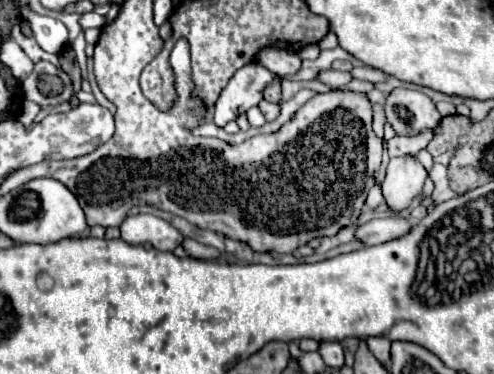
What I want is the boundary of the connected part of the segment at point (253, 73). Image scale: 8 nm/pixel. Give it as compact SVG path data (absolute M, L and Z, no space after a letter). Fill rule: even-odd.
M257 62L237 70L227 84L229 88L221 92L215 104L213 122L223 128L227 122L237 120L239 114L245 114L249 108L257 106L263 100L263 90L273 80L275 74Z

